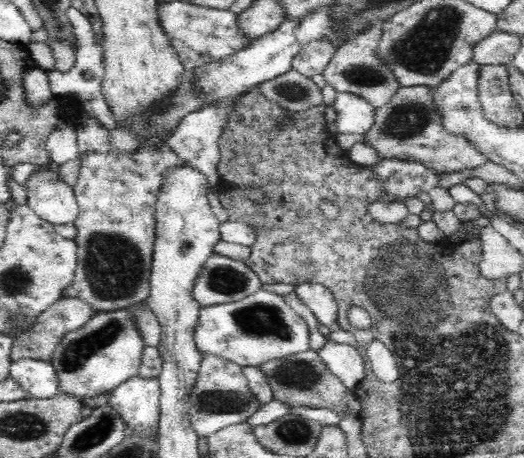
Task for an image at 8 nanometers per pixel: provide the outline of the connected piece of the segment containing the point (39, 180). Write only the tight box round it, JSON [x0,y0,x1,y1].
[23,161,79,225]

